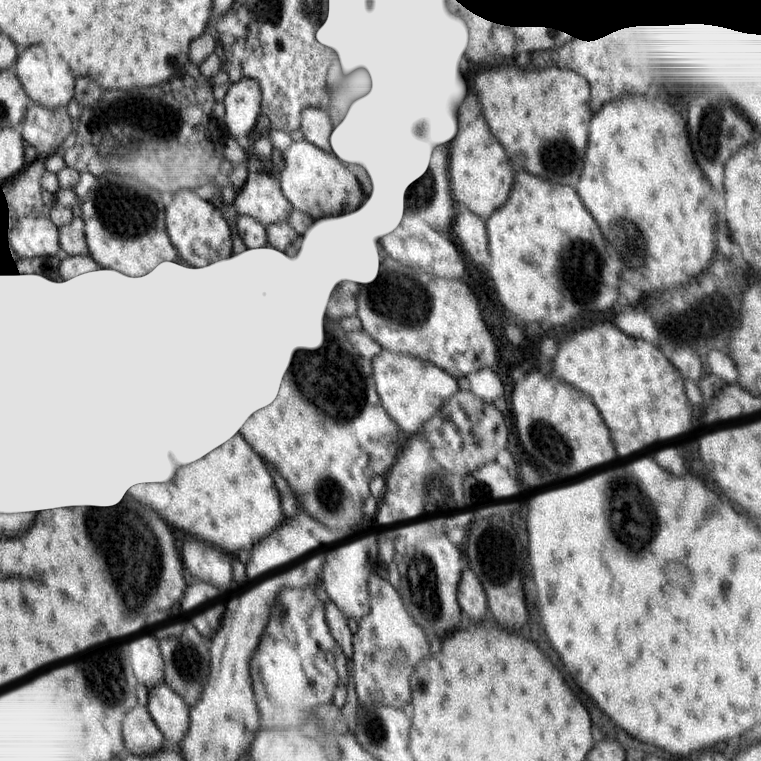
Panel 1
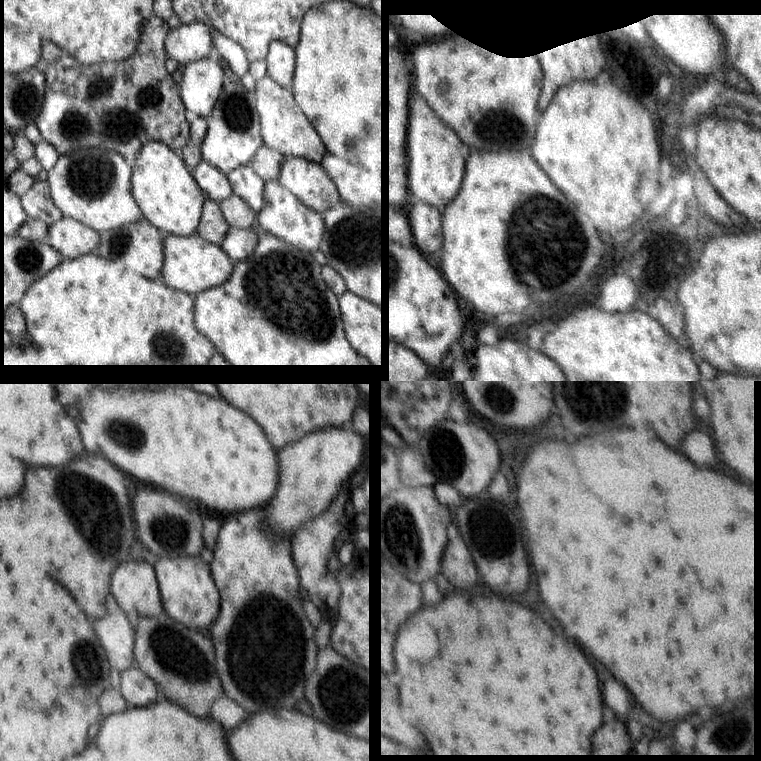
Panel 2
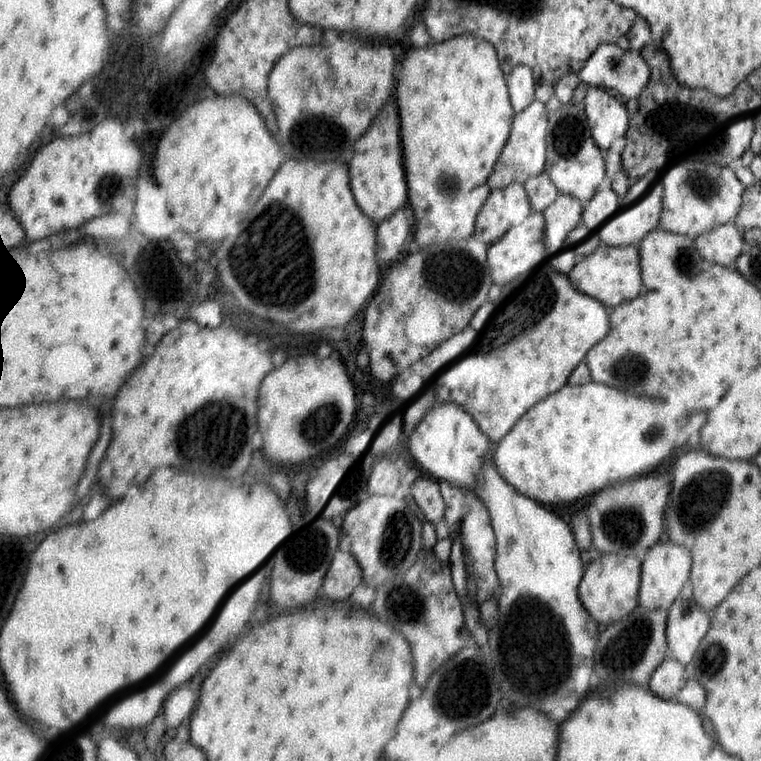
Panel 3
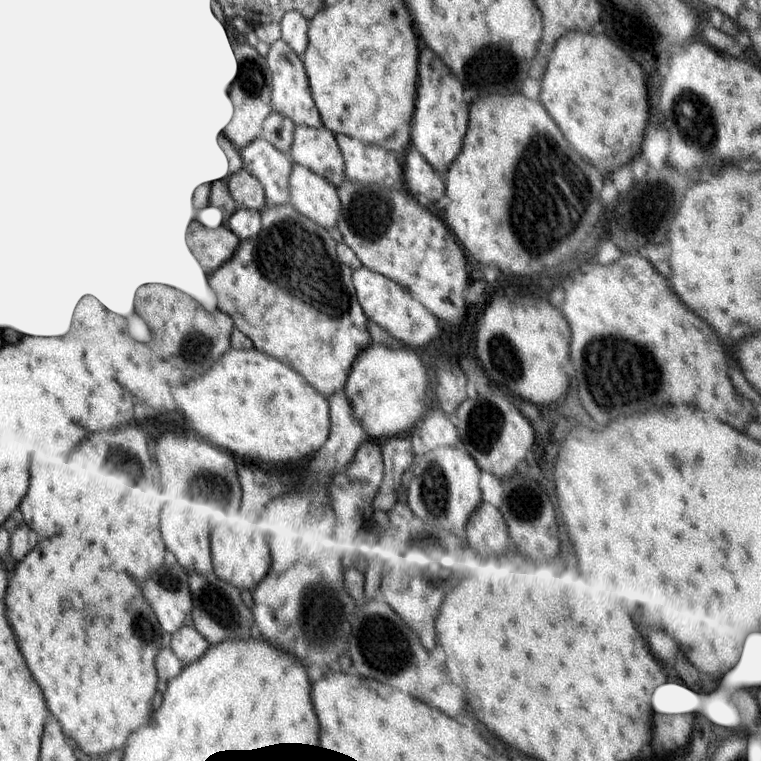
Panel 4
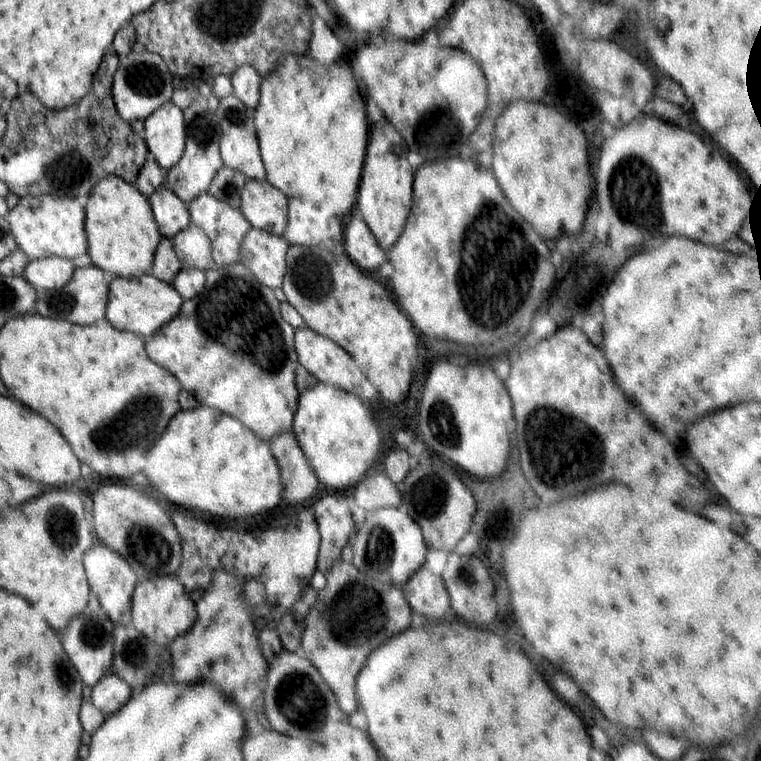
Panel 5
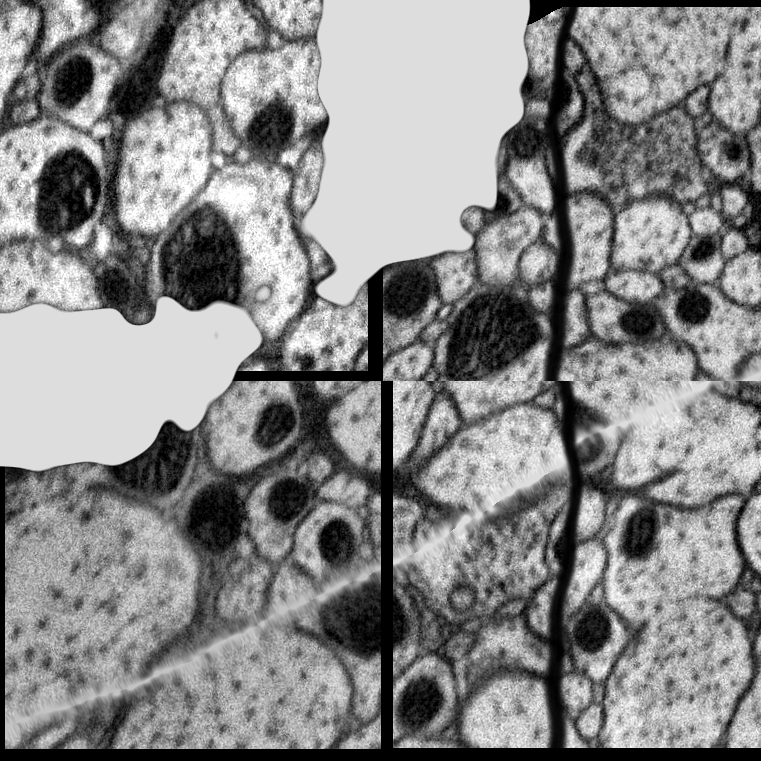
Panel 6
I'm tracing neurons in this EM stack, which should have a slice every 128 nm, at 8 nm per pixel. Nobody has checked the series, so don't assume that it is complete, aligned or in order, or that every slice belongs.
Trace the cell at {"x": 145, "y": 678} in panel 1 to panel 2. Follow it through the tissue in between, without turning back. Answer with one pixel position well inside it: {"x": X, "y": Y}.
{"x": 116, "y": 633}

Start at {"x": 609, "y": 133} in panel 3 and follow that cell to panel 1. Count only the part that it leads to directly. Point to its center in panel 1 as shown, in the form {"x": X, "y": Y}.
{"x": 243, "y": 105}

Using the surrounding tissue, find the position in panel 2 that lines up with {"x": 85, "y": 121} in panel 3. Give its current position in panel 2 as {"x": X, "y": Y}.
{"x": 722, "y": 109}

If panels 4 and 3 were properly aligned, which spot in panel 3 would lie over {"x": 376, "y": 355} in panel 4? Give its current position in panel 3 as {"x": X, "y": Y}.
{"x": 438, "y": 392}

